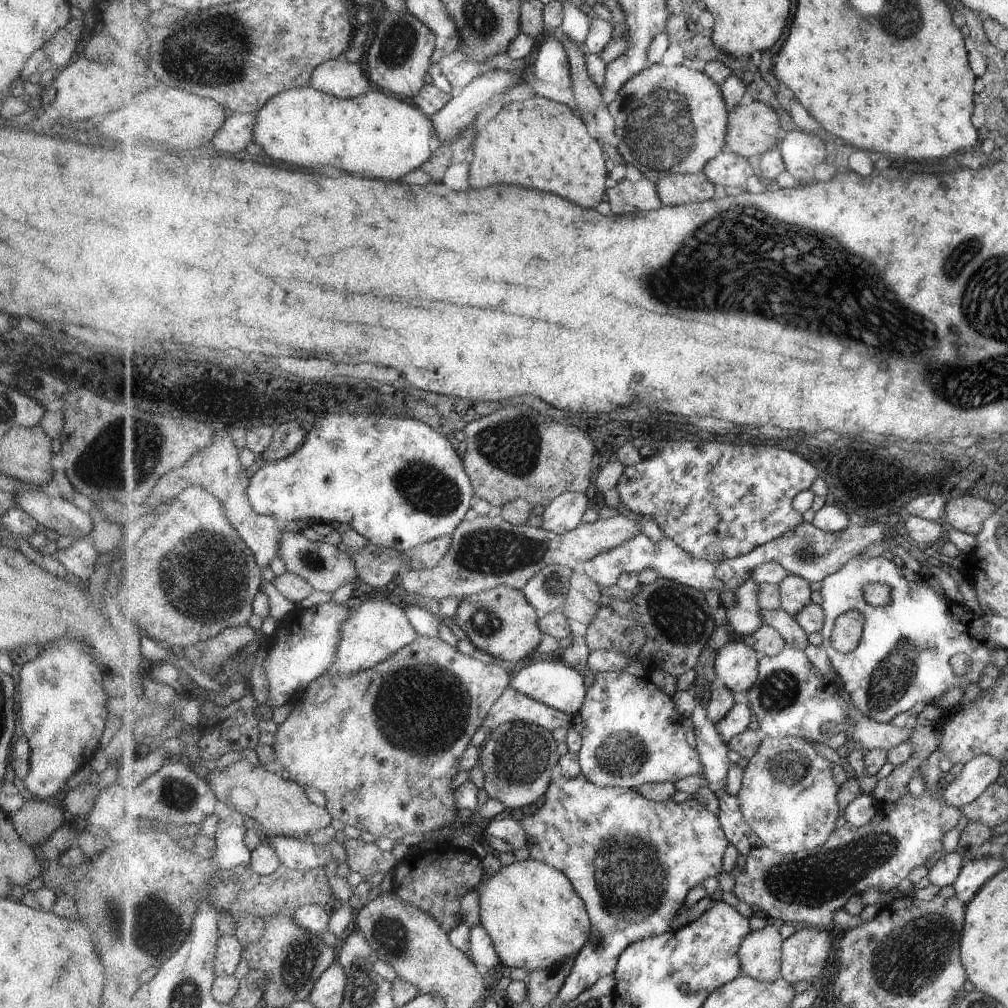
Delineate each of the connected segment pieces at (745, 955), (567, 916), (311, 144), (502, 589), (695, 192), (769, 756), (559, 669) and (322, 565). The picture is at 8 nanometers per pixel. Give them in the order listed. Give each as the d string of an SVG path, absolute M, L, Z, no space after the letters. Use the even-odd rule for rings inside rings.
M767 925L751 932L740 950L743 974L759 982L777 982L782 977L783 948L778 926Z
M531 858L523 862L514 861L511 865L503 867L503 870L493 878L482 878L479 888L481 888L481 924L493 938L500 962L510 969L525 969L529 972L551 970L573 956L577 958L591 938L591 920L584 899L562 870L557 870L545 862Z
M313 87L293 88L273 96L256 115L254 141L265 148L271 158L291 162L295 166L299 162L303 168L311 168L315 164L331 164L339 170L345 168L345 172L365 178L399 180L407 172L427 163L437 149L433 121L420 107L376 89L357 98L341 99Z
M498 586L462 598L453 619L475 648L512 663L527 658L541 644L544 635L551 635L557 640L573 635L570 618L565 613L541 615L522 590L508 586Z
M667 174L655 181L664 206L681 206L715 199L715 183L701 174Z
M764 736L757 754L747 764L743 788L738 796L741 810L751 828L769 848L785 855L816 849L831 838L832 832L837 829L835 822L841 810L837 800L840 786L841 784L833 778L831 762L815 750L810 739L803 737L778 739Z
M539 661L522 668L517 675L512 677L510 687L525 696L531 696L537 702L574 716L583 708L588 697L588 688L585 686L583 674L581 670L563 661Z
M283 529L281 532L281 550L279 556L284 561L287 570L303 576L307 582L313 585L314 591L333 594L335 590L344 584L352 583L359 577L357 566L353 558L341 550L338 545L334 546L327 542L313 542L302 533L288 532Z

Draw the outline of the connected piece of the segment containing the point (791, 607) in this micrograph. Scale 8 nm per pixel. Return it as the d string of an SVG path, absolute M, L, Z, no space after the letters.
M790 574L781 582L782 609L791 617L797 616L811 602L810 581L795 574Z

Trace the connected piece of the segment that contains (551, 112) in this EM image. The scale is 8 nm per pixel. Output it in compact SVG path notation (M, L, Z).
M529 97L523 101L511 101L491 118L493 120L475 138L469 176L475 188L517 184L561 194L585 208L595 208L607 198L606 150L589 134L581 116L569 106L544 97Z

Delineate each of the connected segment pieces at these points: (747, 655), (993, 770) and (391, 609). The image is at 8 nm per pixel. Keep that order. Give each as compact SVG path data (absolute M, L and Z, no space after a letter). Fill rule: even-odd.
M747 639L727 642L716 654L718 684L733 692L749 692L759 680L761 657Z
M989 754L972 758L946 788L945 800L959 808L977 800L991 784L997 782L1001 766L1006 766L1006 761Z
M377 598L366 599L357 608L351 609L349 618L341 626L341 642L330 672L349 676L355 672L369 670L391 658L393 654L397 654L417 638L419 632L415 630L405 608Z

